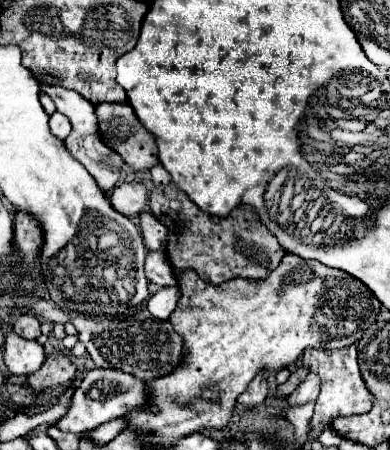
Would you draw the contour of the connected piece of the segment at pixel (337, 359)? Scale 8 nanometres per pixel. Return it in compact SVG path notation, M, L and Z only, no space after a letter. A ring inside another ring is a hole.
M356 345L334 349L334 351L322 351L322 349L306 349L302 355L302 363L308 371L316 371L320 377L320 395L316 399L314 417L310 421L312 429L328 429L332 427L332 421L336 417L350 417L350 415L362 415L370 411L374 397L370 395L368 387L362 383L358 359L356 359Z

